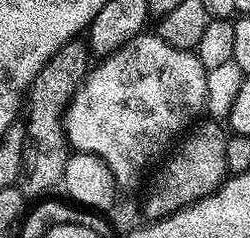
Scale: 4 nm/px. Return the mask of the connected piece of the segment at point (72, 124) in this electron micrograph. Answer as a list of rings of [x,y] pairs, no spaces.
[[[157,34],[132,38],[111,56],[99,59],[70,100],[64,115],[69,147],[99,156],[112,170],[119,189],[136,187],[197,116],[207,111],[206,78],[206,67],[193,51],[168,46]]]

